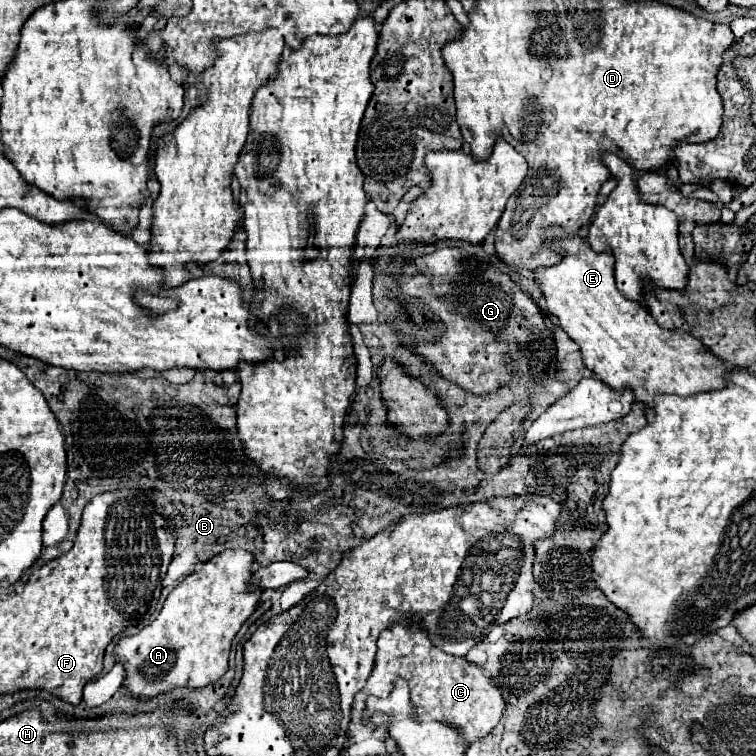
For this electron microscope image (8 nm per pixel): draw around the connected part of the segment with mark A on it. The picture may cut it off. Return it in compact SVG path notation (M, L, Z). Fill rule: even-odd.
M243 548L223 550L221 554L209 558L199 572L193 572L179 586L175 586L175 590L167 596L159 616L149 626L145 626L135 636L119 638L115 646L115 658L117 662L125 664L125 684L133 696L155 696L159 692L169 692L175 686L203 688L227 672L231 642L241 624L257 610L263 592L261 588L251 588L249 580L253 574L253 562L253 554Z

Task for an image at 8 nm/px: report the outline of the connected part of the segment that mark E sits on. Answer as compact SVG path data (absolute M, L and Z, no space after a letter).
M563 232L563 236L547 238L543 244L553 250L563 250L563 258L555 266L535 268L535 282L543 292L547 312L557 316L559 326L579 344L585 366L593 370L603 382L617 390L631 388L635 392L635 400L647 406L653 406L653 394L657 392L691 396L723 386L723 372L727 370L725 364L701 342L697 342L695 336L689 336L681 330L661 328L641 302L629 300L617 290L613 278L613 254L609 254L609 250L595 252L587 240L569 232Z

